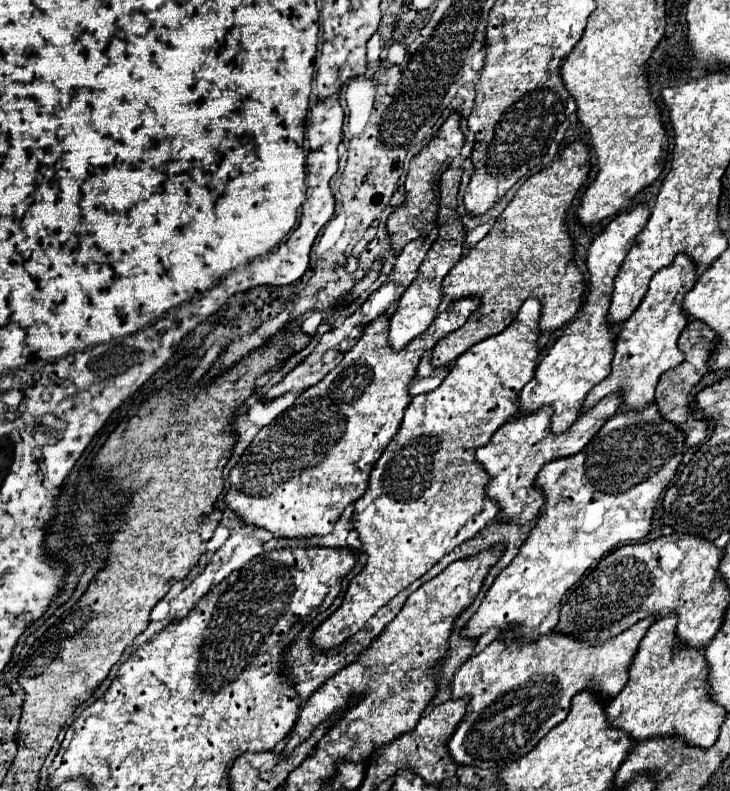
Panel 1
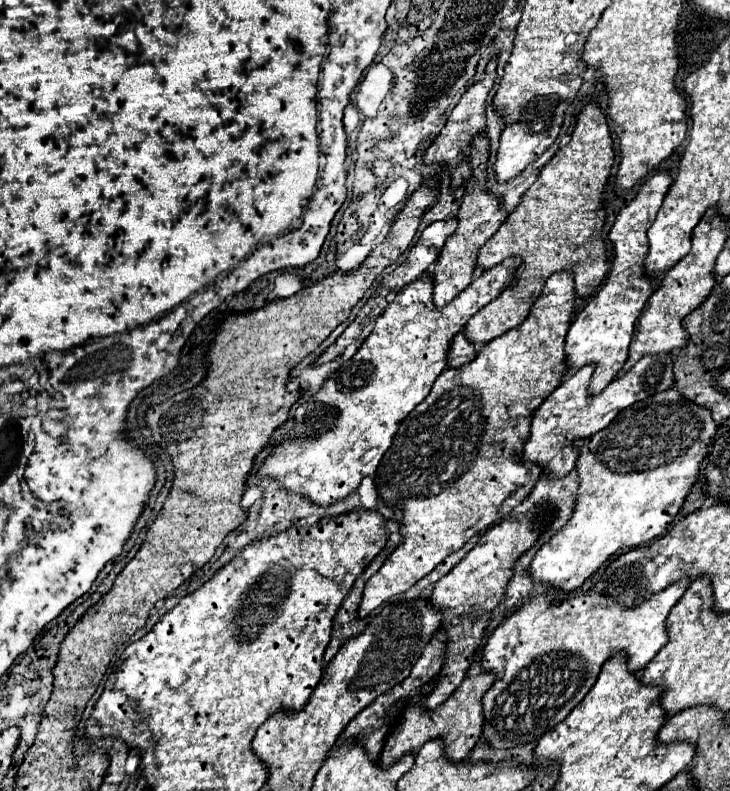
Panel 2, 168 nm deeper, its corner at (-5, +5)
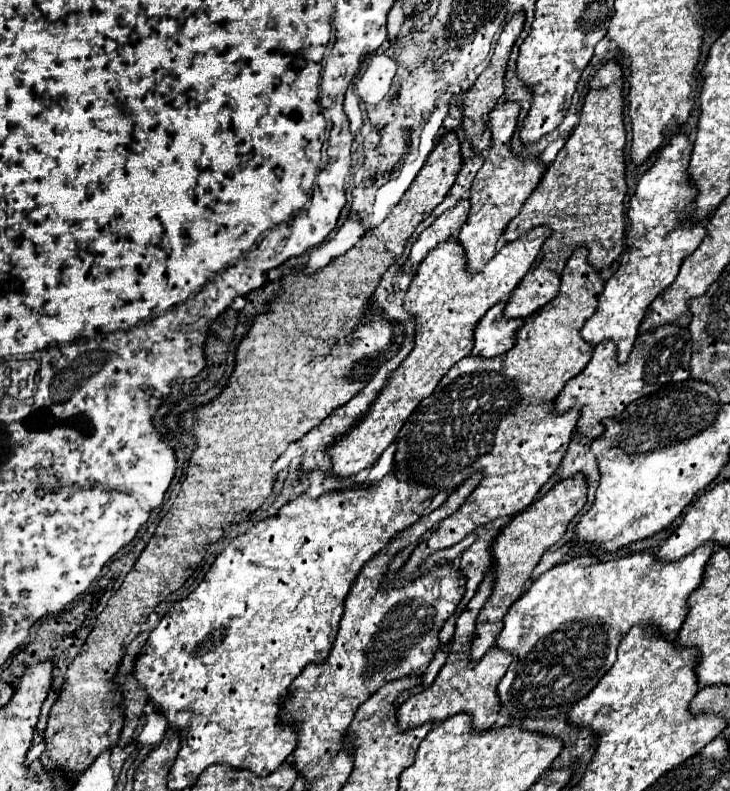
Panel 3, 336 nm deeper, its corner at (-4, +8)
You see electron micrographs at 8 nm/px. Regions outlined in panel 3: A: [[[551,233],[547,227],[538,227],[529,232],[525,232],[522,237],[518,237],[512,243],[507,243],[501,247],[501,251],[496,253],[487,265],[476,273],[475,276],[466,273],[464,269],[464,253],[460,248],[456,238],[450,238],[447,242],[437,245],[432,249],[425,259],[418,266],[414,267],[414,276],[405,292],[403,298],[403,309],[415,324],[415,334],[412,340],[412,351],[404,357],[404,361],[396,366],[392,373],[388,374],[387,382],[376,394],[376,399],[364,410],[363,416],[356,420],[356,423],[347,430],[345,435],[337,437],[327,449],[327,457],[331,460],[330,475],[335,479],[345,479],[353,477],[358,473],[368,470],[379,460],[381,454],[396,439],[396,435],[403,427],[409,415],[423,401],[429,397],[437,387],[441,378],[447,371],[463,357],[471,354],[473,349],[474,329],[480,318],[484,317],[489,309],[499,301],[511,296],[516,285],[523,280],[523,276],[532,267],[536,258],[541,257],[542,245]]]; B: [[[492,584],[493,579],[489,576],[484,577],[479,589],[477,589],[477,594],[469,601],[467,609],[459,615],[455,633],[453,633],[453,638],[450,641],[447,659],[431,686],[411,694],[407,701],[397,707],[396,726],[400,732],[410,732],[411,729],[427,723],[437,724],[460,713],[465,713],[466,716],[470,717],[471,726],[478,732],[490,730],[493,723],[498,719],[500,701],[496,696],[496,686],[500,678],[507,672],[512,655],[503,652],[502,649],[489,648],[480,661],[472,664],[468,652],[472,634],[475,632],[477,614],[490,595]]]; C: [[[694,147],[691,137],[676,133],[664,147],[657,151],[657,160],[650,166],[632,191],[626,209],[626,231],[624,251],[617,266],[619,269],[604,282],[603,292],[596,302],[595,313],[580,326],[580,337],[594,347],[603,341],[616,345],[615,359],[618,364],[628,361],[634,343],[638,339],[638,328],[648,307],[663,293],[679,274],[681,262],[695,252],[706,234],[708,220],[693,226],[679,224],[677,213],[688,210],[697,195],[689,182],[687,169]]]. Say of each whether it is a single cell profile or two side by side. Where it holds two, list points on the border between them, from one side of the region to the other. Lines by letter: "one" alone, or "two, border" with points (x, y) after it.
A: one
B: one
C: one

